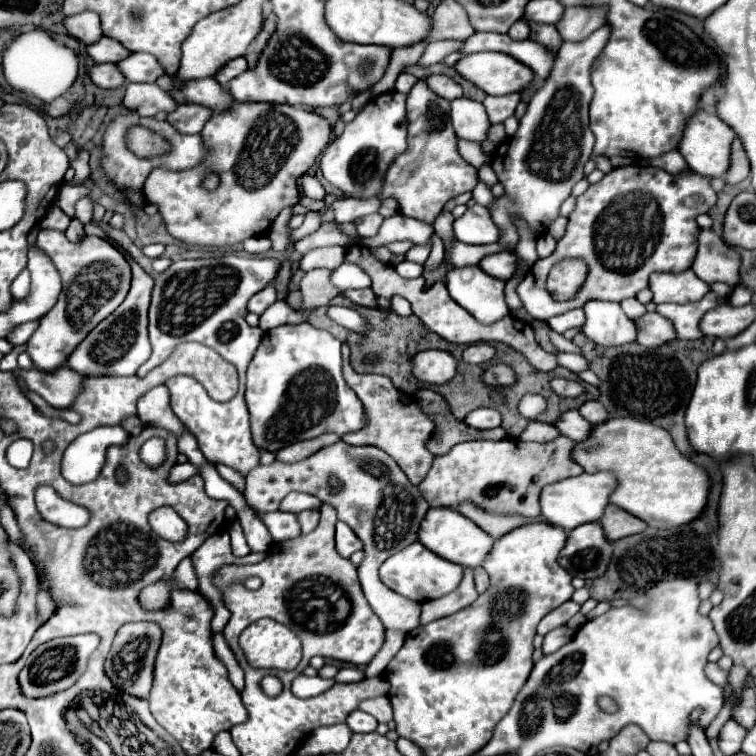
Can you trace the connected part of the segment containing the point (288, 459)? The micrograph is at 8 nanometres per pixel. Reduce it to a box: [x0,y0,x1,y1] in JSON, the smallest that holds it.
[276,434,338,464]

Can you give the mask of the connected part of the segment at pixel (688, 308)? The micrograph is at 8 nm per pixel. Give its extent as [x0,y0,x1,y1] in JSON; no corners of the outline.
[656,294,720,340]

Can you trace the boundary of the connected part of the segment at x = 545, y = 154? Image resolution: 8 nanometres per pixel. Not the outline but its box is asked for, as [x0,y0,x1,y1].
[490,26,610,246]

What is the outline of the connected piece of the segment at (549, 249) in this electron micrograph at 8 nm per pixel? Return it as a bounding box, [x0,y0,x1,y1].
[536,234,557,258]

